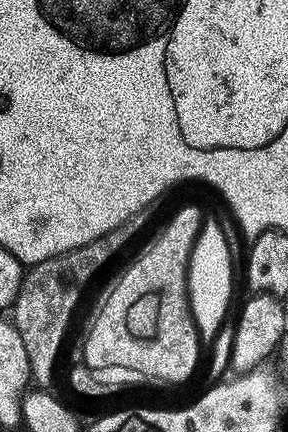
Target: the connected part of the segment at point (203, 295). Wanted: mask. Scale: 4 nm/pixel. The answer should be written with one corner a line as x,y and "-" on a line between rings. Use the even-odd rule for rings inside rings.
205,216
195,245
191,249
187,269
188,305
191,307
192,320
201,342
211,342
227,318
225,315
232,295
232,261
234,255
226,243
225,232
222,231
219,218

